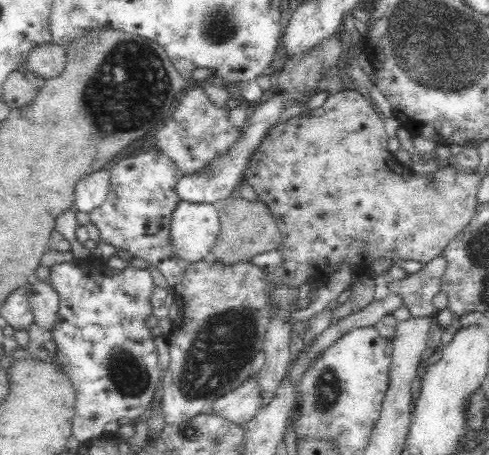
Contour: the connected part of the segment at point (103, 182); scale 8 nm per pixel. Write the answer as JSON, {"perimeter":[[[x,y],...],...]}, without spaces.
{"perimeter":[[[104,168],[83,176],[76,183],[73,207],[77,211],[87,213],[93,211],[93,209],[100,206],[107,199],[109,185],[110,175]]]}

